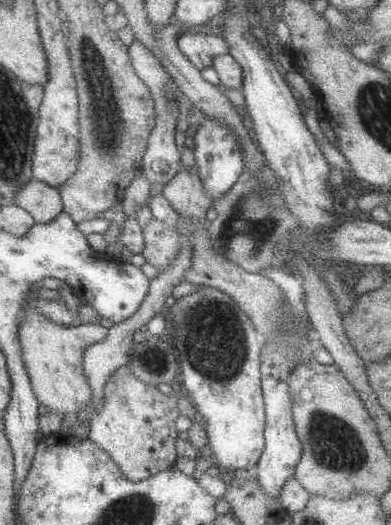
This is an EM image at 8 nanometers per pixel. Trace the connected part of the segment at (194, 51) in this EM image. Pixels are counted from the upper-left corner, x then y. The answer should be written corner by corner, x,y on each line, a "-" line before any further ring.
202,32
184,33
178,37
180,52
198,70
211,66
213,57
227,53
227,42
221,36

